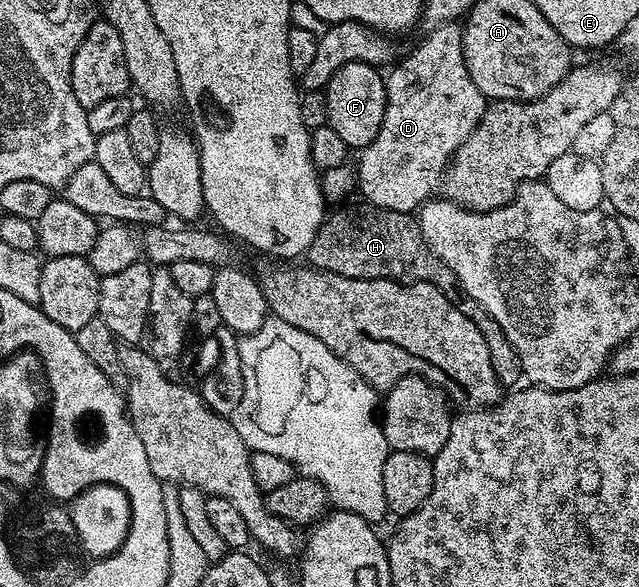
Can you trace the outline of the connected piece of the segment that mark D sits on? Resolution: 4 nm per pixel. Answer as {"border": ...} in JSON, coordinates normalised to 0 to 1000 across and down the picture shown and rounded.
{"border":[[[714,37],[674,49],[668,56],[670,63],[632,104],[628,101],[612,118],[613,124],[606,124],[601,140],[604,194],[598,201],[598,221],[592,221],[592,235],[585,235],[585,242],[574,245],[562,261],[563,281],[557,279],[554,286],[560,327],[570,332],[565,336],[574,346],[604,358],[649,363],[681,329],[676,325],[690,319],[707,264],[748,215],[761,172],[754,153],[742,147],[736,119],[729,119],[729,99],[723,92],[725,56],[725,46]]]}

